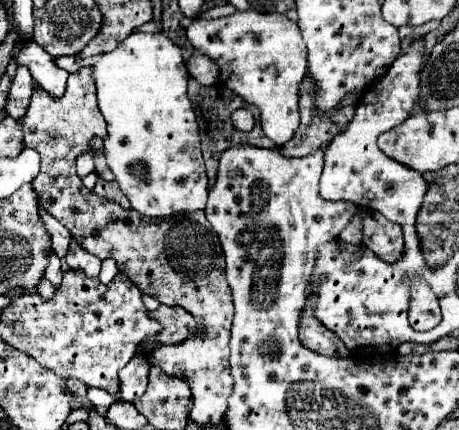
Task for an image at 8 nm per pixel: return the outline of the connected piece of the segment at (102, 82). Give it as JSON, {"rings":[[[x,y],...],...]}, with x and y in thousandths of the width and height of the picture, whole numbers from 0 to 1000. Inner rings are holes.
{"rings":[[[351,74],[290,77],[272,95],[264,95],[255,114],[229,123],[216,137],[216,147],[203,151],[203,179],[207,179],[207,198],[211,198],[216,253],[220,253],[224,272],[229,272],[229,281],[233,281],[233,309],[237,309],[233,323],[229,323],[229,347],[224,347],[229,365],[233,365],[233,384],[246,398],[251,421],[259,426],[264,444],[281,463],[285,481],[294,491],[303,491],[307,500],[320,500],[320,505],[368,505],[368,500],[381,500],[381,495],[447,486],[451,449],[455,449],[455,426],[451,426],[451,398],[447,398],[447,379],[442,379],[442,360],[438,360],[438,342],[434,342],[434,300],[429,300],[420,244],[416,244],[416,235],[407,226],[407,160],[403,160],[403,147],[399,147],[392,107]]]}

